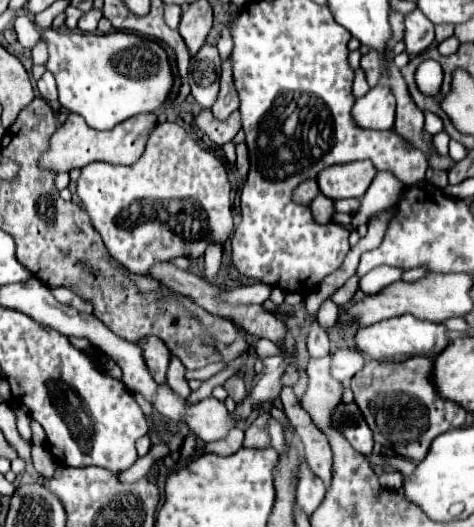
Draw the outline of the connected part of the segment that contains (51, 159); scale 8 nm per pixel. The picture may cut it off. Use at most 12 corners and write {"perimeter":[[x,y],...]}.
{"perimeter":[[69,113],[39,163],[57,173],[93,161],[133,165],[155,113],[95,131]]}

